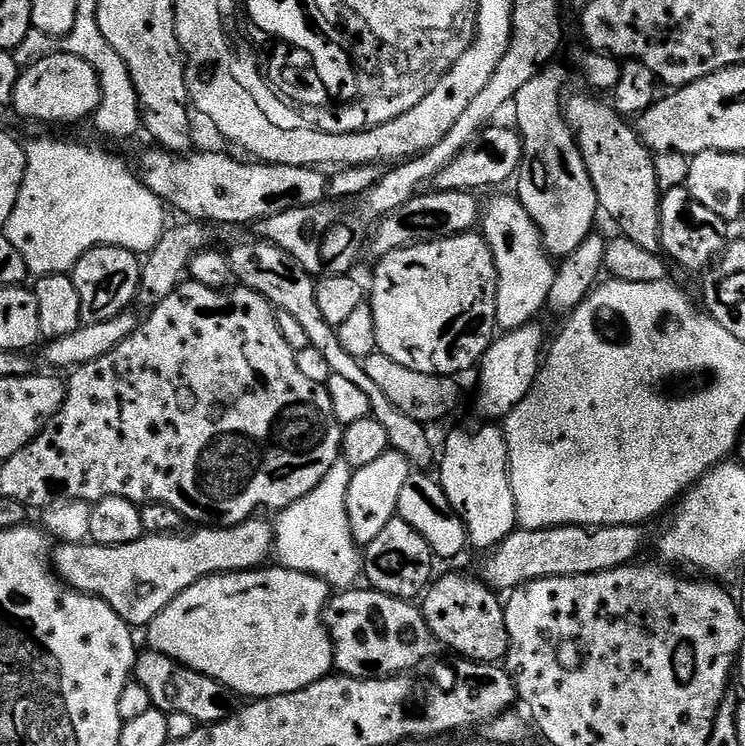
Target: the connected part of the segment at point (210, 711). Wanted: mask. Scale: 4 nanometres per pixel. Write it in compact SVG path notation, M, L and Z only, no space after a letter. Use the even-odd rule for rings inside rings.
M144 650L136 657L134 679L150 694L152 707L173 717L185 716L188 720L197 720L197 725L217 724L230 718L238 707L238 697L230 686L221 680L210 678L193 668L187 668L161 652Z

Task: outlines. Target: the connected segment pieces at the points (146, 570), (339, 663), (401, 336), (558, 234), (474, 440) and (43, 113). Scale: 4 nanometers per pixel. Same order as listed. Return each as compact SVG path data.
M261 518L244 520L233 528L197 527L196 532L189 536L185 534L165 534L149 536L147 534L134 542L126 542L122 546L106 546L85 542L83 544L59 545L60 549L53 554L52 560L56 563L54 572L68 587L78 592L85 592L88 596L96 596L106 601L112 609L133 629L143 629L175 598L179 592L194 586L206 576L215 576L225 572L242 572L255 570L265 563L267 556L274 552L274 528Z
M360 587L337 591L324 608L324 626L332 637L332 659L339 675L374 680L408 674L423 660L442 652L440 641L415 603Z
M475 231L461 232L458 236L446 236L443 238L428 238L423 242L411 244L408 248L399 248L390 254L379 257L375 261L376 269L372 272L372 288L370 284L370 307L374 314L374 338L376 339L376 351L381 352L386 358L390 358L398 366L406 366L406 370L418 370L422 374L431 376L459 377L459 372L468 372L477 367L483 360L486 350L491 346L497 335L496 326L496 267L494 258L490 254L490 246L484 240L483 235Z
M553 62L538 76L530 78L530 82L518 90L514 101L515 127L520 133L520 141L524 143L524 156L514 180L514 192L526 214L530 214L536 223L544 239L545 251L553 258L568 256L582 246L587 236L593 235L592 223L598 217L600 207L586 162L568 127L568 121L564 119L560 91L567 76L568 72L560 62Z
M492 422L483 426L485 428L476 428L473 432L452 432L445 438L445 452L438 456L438 483L452 511L468 531L468 544L491 550L511 532L517 531L518 525L514 490L508 481L508 447L504 441L504 429Z
M63 50L53 51L41 60L33 60L21 71L16 80L16 89L12 95L12 108L28 120L41 120L44 124L76 124L93 115L101 107L100 78L92 66L82 58L72 56Z

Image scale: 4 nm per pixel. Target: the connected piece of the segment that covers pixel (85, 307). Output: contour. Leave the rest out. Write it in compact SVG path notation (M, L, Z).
M91 248L71 270L74 287L78 290L78 299L82 305L81 325L106 322L121 315L131 300L137 299L140 290L141 261L136 252L125 248Z

